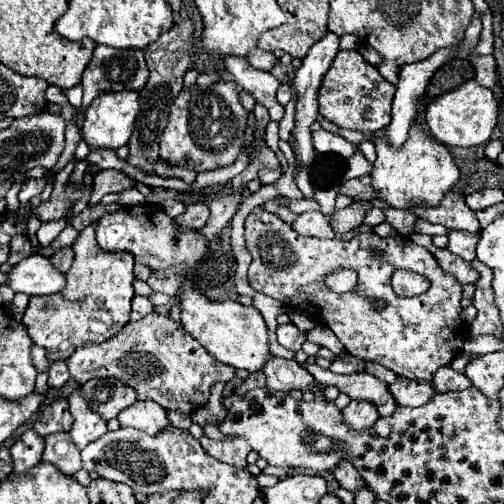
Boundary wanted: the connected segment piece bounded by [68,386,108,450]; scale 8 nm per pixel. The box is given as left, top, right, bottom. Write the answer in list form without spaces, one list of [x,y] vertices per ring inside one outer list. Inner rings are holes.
[[[78,386],[78,388],[70,394],[68,402],[70,402],[70,412],[72,412],[72,416],[74,416],[74,426],[72,426],[70,434],[72,434],[74,444],[82,450],[86,444],[90,444],[90,442],[98,440],[102,434],[106,434],[108,428],[106,428],[104,418],[102,418],[100,414],[96,414],[96,412],[88,406],[88,402],[84,400],[82,386]]]

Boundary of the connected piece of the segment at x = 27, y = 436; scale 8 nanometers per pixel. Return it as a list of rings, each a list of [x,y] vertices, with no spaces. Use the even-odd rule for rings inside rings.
[[[30,428],[14,442],[10,452],[12,452],[12,458],[14,458],[14,472],[16,474],[26,472],[42,460],[44,438]]]

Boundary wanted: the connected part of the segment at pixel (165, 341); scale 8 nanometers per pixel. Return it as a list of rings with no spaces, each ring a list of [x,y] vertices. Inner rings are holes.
[[[148,314],[138,322],[128,322],[122,332],[100,344],[84,344],[68,358],[70,376],[84,384],[90,378],[108,378],[114,376],[124,384],[132,384],[138,392],[138,400],[152,398],[164,410],[176,410],[190,414],[196,408],[204,406],[210,398],[210,386],[218,380],[228,382],[234,378],[234,368],[220,364],[214,356],[208,354],[188,332],[184,332],[180,322],[174,322],[170,316]]]

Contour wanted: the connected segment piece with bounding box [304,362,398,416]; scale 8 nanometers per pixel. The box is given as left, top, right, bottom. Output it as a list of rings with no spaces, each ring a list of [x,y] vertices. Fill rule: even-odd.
[[[304,362],[304,368],[322,384],[326,386],[336,386],[340,392],[348,394],[352,400],[368,400],[372,402],[380,416],[390,416],[396,410],[396,400],[390,396],[390,390],[384,382],[380,382],[378,378],[374,378],[368,372],[358,372],[358,374],[350,374],[350,376],[340,376],[334,374],[328,368],[322,368],[318,364],[308,364]]]

